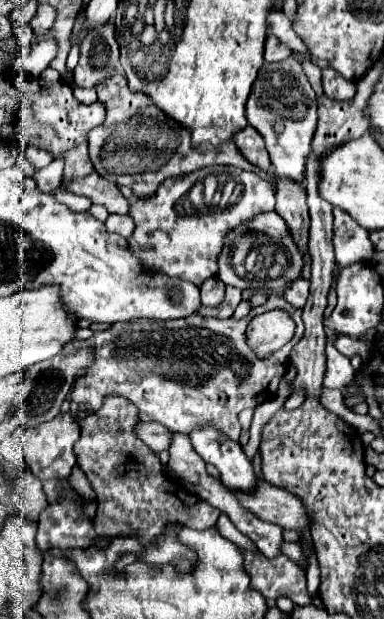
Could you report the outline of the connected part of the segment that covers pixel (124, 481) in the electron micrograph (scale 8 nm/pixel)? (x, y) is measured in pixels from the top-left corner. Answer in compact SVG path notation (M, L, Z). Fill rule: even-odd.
M120 395L106 397L98 411L78 419L80 439L74 443L74 453L78 457L78 467L84 471L98 497L98 513L94 519L96 531L110 537L134 535L142 545L138 555L140 561L154 567L170 563L178 571L190 573L196 563L196 553L182 545L178 535L172 531L168 535L166 527L172 523L176 529L210 529L214 527L220 511L202 503L202 499L196 499L192 493L186 495L184 489L180 489L180 483L166 477L158 455L150 451L142 439L138 439L138 423L138 409Z

